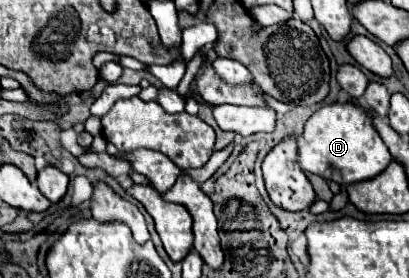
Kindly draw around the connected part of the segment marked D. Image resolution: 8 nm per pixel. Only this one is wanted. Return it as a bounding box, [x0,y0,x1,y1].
[299,102,393,184]

